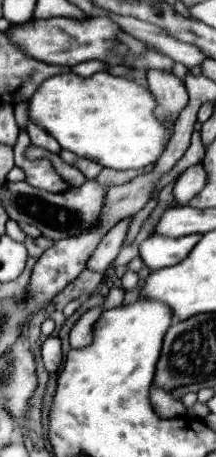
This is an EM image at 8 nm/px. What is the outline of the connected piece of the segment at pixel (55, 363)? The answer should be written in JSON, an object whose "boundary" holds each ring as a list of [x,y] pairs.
{"boundary":[[[49,337],[49,339],[43,343],[43,363],[45,363],[45,369],[47,369],[49,373],[57,373],[61,361],[63,361],[61,339],[59,339],[59,337]]]}

